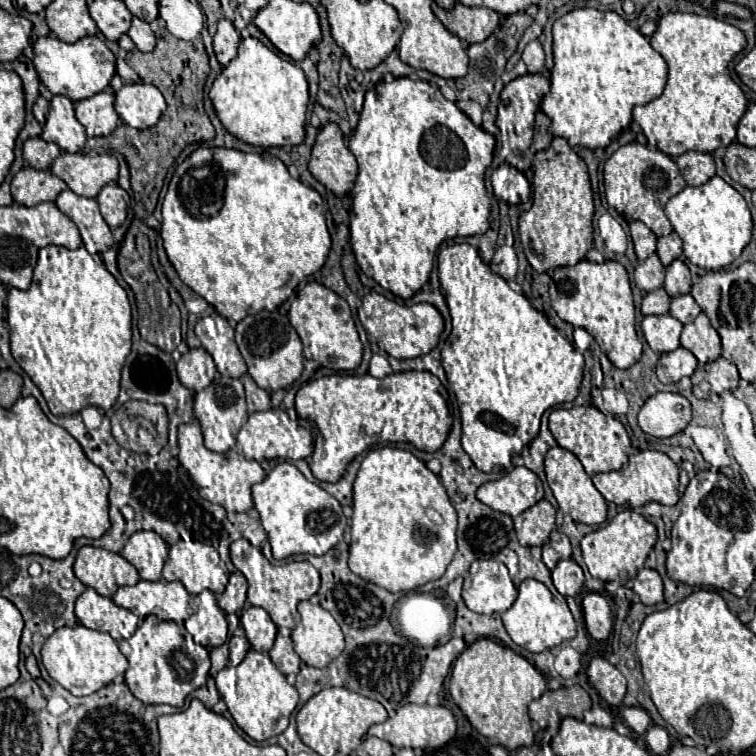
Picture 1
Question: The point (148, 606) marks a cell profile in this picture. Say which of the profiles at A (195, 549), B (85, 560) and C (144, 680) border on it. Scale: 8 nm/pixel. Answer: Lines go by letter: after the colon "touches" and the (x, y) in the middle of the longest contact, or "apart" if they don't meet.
A: touches (181, 582)
B: touches (124, 585)
C: touches (162, 619)

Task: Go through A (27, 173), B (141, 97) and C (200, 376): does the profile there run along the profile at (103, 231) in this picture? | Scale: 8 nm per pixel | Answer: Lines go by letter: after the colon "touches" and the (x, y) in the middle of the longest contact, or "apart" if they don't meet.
A: touches (60, 193)
B: apart
C: apart

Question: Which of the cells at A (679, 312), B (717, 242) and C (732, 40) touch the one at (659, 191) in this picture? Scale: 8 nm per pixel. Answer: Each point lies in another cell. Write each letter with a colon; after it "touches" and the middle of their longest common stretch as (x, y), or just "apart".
A: apart
B: touches (666, 204)
C: touches (660, 150)

